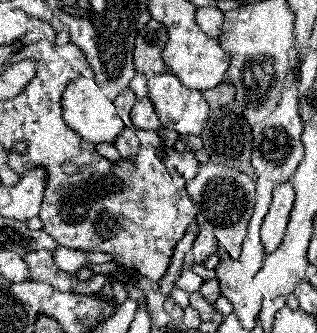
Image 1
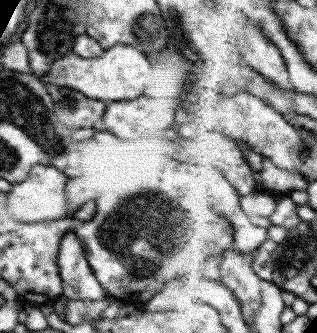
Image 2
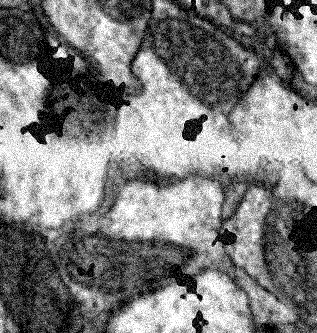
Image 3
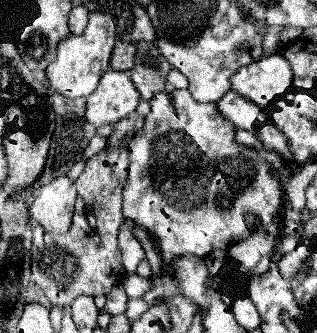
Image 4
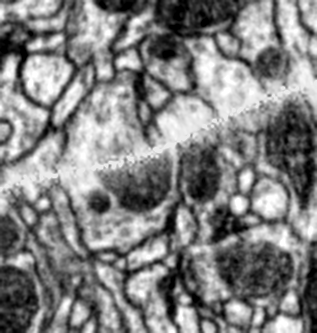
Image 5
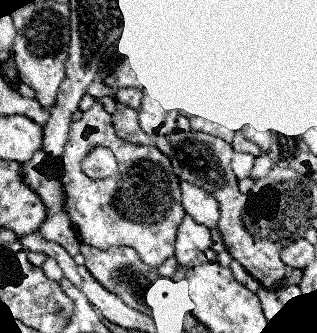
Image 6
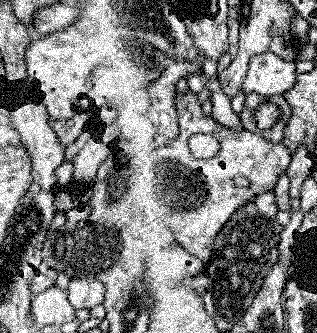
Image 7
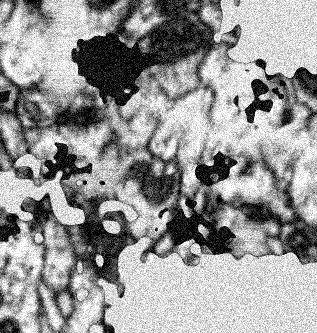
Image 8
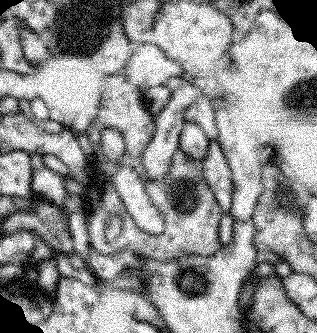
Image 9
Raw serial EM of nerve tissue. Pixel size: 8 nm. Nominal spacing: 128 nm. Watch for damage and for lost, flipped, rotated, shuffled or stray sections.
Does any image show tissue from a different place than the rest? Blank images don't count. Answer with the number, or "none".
3

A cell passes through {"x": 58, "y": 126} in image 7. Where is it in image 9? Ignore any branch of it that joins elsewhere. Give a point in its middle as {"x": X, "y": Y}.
{"x": 208, "y": 84}

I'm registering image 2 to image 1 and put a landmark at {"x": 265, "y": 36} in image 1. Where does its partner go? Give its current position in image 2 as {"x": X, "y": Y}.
{"x": 129, "y": 10}

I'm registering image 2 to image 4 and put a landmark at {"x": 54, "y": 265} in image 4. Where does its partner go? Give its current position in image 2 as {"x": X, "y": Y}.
{"x": 305, "y": 143}

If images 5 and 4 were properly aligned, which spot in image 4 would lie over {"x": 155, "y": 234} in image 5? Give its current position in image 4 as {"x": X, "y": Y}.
{"x": 161, "y": 231}

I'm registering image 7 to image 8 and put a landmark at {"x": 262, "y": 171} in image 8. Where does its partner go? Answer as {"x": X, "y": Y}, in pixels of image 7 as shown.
{"x": 72, "y": 157}

